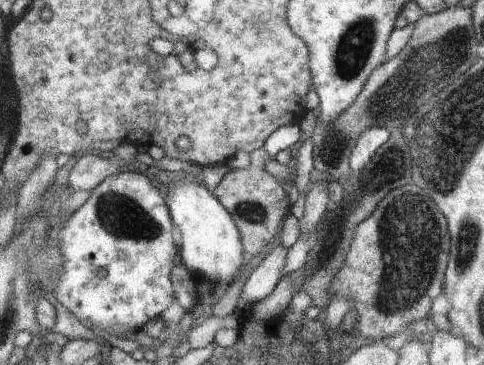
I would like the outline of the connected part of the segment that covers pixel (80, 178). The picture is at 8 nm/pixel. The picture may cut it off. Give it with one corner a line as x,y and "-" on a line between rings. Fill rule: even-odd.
87,152
87,155
82,156
70,171
69,187
75,189
75,191
83,190
91,193
107,178
119,174
119,171
121,169
113,161
113,158

